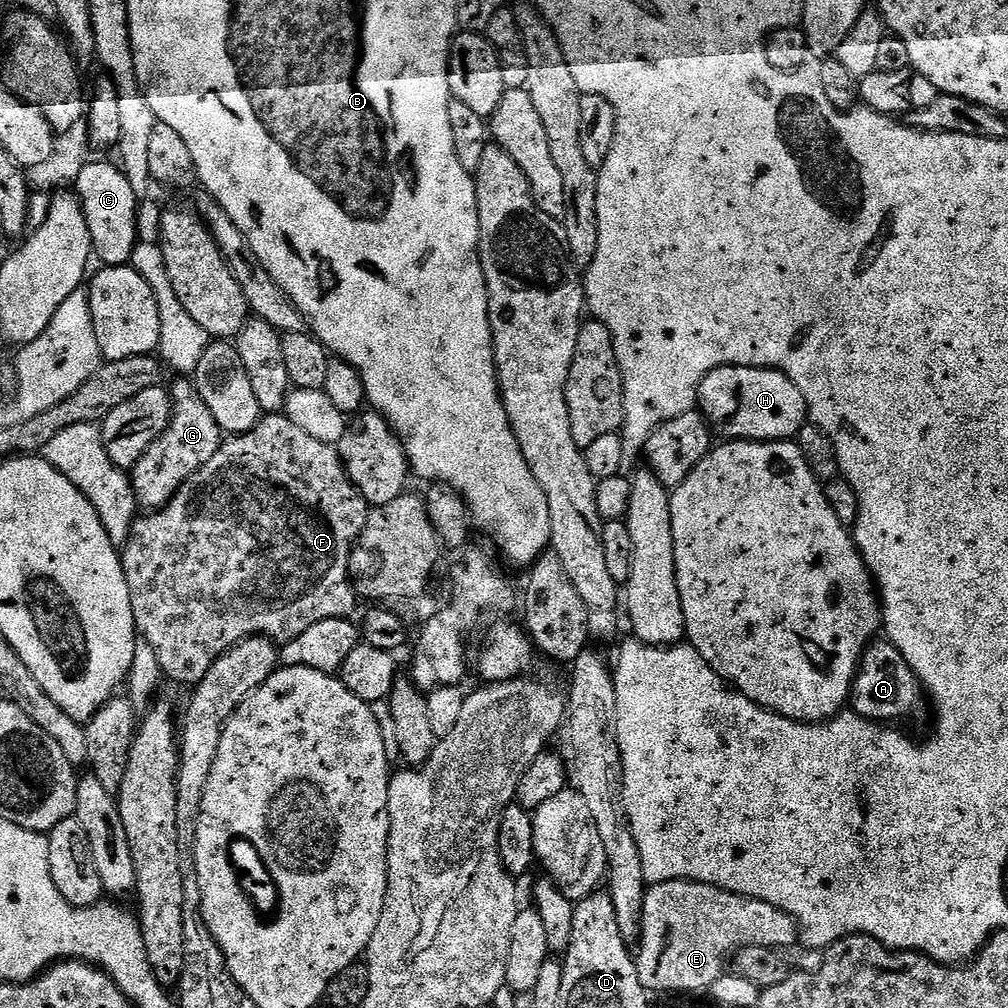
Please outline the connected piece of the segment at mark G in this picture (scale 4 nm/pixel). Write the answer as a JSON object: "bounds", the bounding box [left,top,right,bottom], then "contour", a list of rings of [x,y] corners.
{"bounds":[130,378,222,509],"contour":[[[176,378],[170,384],[172,394],[172,418],[168,429],[157,438],[146,454],[130,470],[132,488],[136,491],[136,503],[141,509],[165,508],[193,474],[202,470],[220,448],[222,431],[215,421],[210,407],[202,400],[195,383],[188,378]]]}

